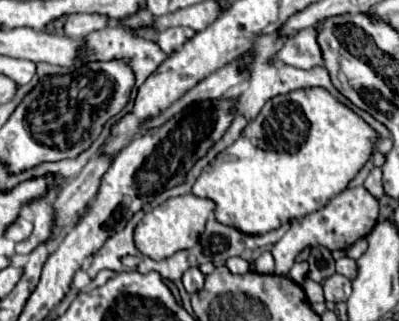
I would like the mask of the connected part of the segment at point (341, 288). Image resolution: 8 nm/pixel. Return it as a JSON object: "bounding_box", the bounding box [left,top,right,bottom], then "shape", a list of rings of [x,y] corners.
{"bounding_box":[323,273,351,303],"shape":[[[339,273],[327,277],[323,283],[323,291],[325,291],[325,301],[329,303],[339,303],[339,301],[347,301],[351,295],[351,281]]]}

